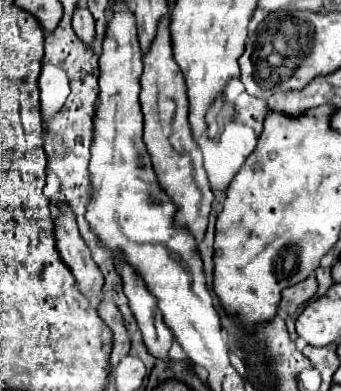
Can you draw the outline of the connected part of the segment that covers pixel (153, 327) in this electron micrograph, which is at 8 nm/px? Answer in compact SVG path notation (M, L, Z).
M115 262L115 266L121 270L123 276L123 290L129 298L129 306L137 318L137 324L143 334L143 342L147 350L161 360L169 360L169 348L173 344L173 334L163 324L161 312L155 306L155 298L147 292L141 278L123 262Z

